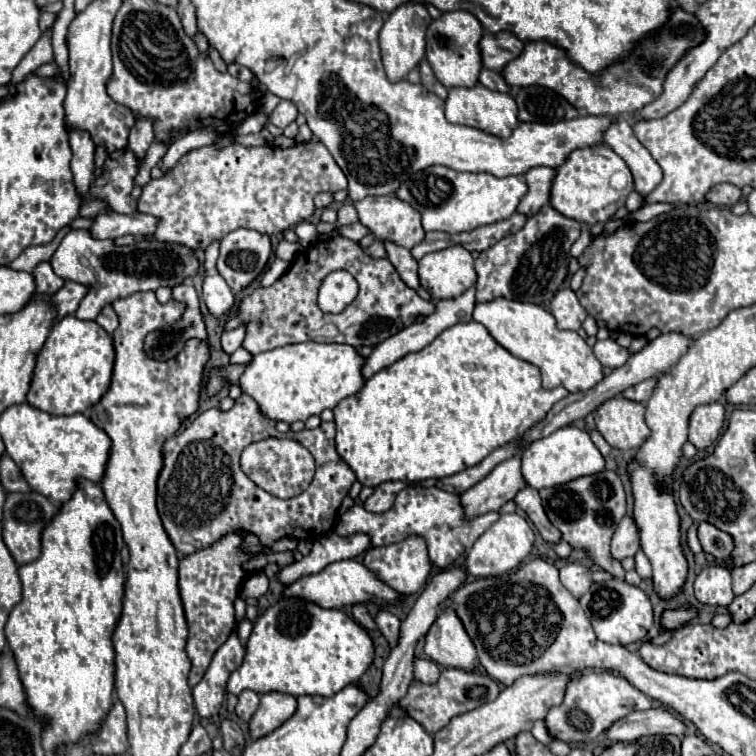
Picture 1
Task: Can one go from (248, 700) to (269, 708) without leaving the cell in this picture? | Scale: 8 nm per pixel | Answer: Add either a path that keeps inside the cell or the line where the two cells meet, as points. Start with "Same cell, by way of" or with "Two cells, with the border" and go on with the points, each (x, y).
Two cells, with the border (248, 723), (249, 720), (251, 720), (251, 718), (253, 717), (253, 714), (255, 714), (255, 712), (257, 711), (257, 708), (259, 707), (260, 695)

